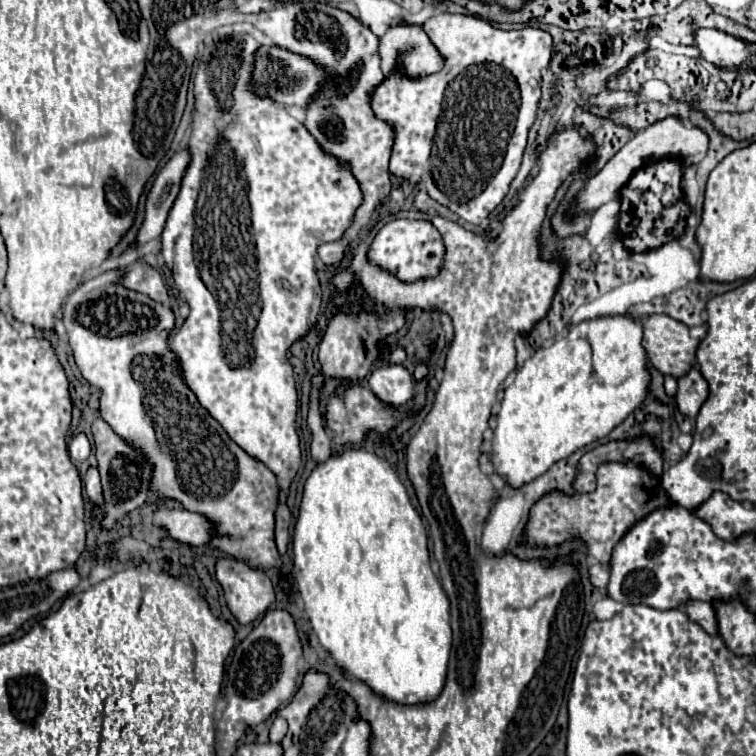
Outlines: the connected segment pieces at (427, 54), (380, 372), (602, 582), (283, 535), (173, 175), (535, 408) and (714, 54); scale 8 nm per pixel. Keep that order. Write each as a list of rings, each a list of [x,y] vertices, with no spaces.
[[[390,27],[380,41],[380,59],[384,75],[390,75],[394,67],[410,79],[422,79],[442,69],[444,59],[430,43],[422,27]]]
[[[388,365],[376,369],[370,375],[368,385],[380,401],[392,407],[408,403],[414,395],[414,379],[404,365]]]
[[[596,563],[588,569],[590,573],[590,583],[598,589],[606,589],[608,585],[608,577],[610,577],[610,567],[608,565],[602,565],[602,563]]]
[[[282,503],[275,513],[275,543],[280,555],[284,555],[291,542],[290,519],[292,513],[286,503]]]
[[[184,149],[184,151],[176,153],[166,163],[166,167],[158,173],[158,177],[152,185],[152,191],[148,193],[148,199],[146,199],[146,217],[144,217],[142,229],[138,233],[136,245],[144,245],[146,241],[160,237],[166,217],[168,217],[168,211],[178,195],[180,181],[182,181],[188,161],[190,161],[190,155]]]
[[[624,315],[590,319],[574,327],[568,337],[556,341],[552,347],[536,349],[536,353],[516,371],[514,381],[504,389],[506,403],[500,405],[496,415],[490,457],[496,473],[500,473],[510,487],[518,489],[534,481],[536,477],[544,475],[556,461],[572,455],[586,443],[606,437],[644,401],[650,375],[640,339],[642,327]]]
[[[698,29],[694,33],[694,47],[704,61],[716,67],[740,67],[752,59],[752,53],[746,51],[746,41],[716,29]]]

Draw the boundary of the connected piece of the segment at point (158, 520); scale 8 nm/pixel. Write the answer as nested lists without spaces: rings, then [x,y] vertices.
[[[160,507],[154,511],[154,525],[166,529],[172,539],[204,547],[212,537],[212,525],[206,517],[198,513],[190,513],[186,509],[166,509]]]

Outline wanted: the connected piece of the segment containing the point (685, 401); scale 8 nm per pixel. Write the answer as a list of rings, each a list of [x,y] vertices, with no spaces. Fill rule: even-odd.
[[[692,367],[682,379],[678,379],[678,393],[676,403],[682,415],[694,419],[702,407],[702,403],[708,397],[708,383],[698,371],[698,367]]]

